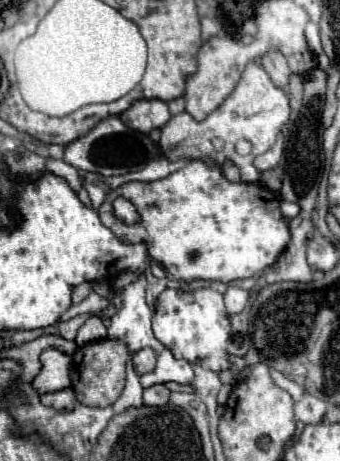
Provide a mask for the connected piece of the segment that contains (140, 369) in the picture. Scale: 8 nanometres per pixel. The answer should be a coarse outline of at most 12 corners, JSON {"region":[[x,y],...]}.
{"region":[[150,348],[132,354],[138,374],[152,372],[156,352]]}

